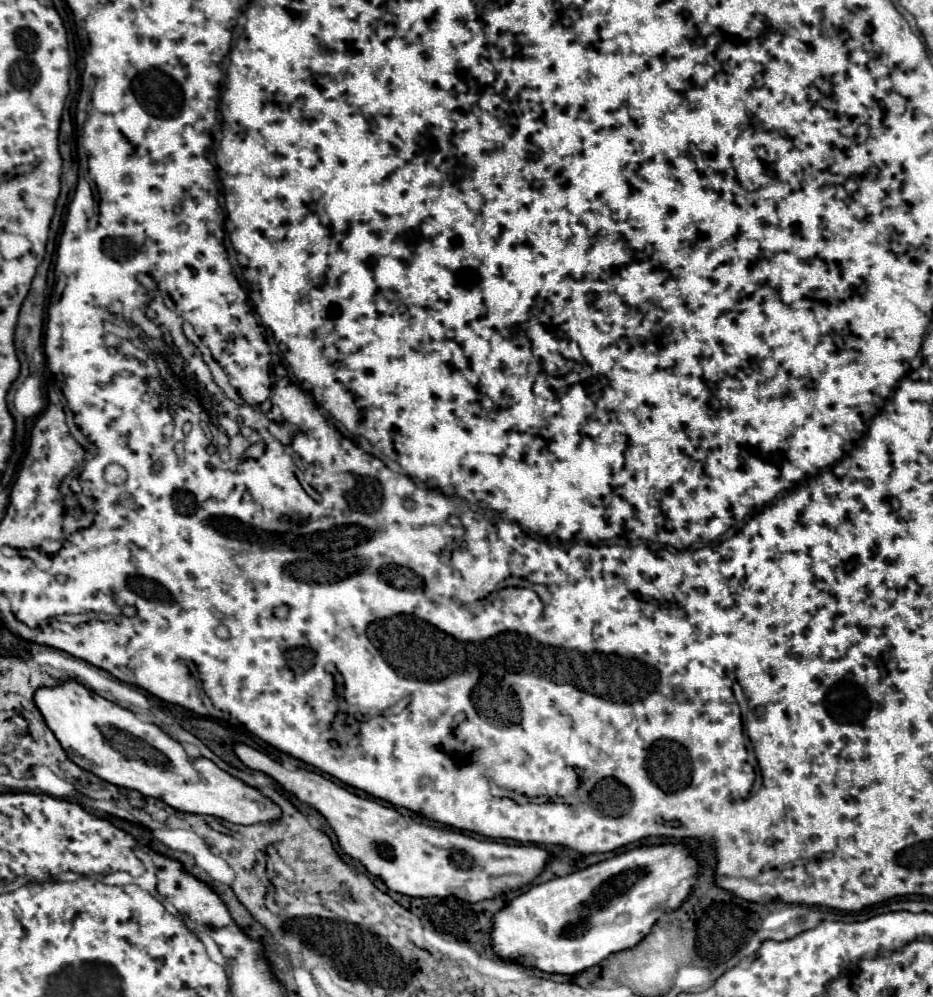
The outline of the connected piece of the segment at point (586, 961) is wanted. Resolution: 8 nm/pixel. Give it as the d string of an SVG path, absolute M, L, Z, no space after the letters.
M652 844L626 850L564 878L554 878L550 882L530 886L526 892L508 902L498 914L494 914L494 952L504 960L514 960L522 966L538 968L550 974L582 972L602 962L612 952L634 948L662 914L678 910L682 900L686 900L686 896L690 896L694 890L694 884L698 882L698 870L700 862L686 844Z

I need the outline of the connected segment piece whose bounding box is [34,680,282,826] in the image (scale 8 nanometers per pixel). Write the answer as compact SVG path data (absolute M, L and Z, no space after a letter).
M74 680L54 688L40 688L34 700L68 758L110 784L164 800L180 812L208 814L242 826L282 818L278 804L262 796L260 790L220 770L208 758L190 758L182 744L164 734L156 724L142 722L134 712L90 692Z

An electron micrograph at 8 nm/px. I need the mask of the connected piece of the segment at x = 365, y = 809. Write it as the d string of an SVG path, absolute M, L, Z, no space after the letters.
M236 744L234 752L248 768L272 776L284 790L314 806L332 826L342 850L354 860L360 860L370 874L380 876L394 892L416 898L454 896L476 904L532 884L550 864L550 852L540 846L478 840L462 832L414 822L414 818L374 800L360 798L316 772L286 770L282 764L246 744Z

